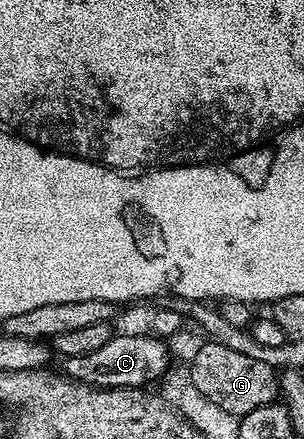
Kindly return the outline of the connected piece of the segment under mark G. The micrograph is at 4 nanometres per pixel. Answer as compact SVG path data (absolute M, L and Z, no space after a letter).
M208 342L205 346L201 346L197 356L189 363L189 367L197 390L209 401L215 402L222 411L229 411L240 418L261 406L276 403L280 395L276 369L261 362L260 359L249 358L248 355L229 350L226 346Z

